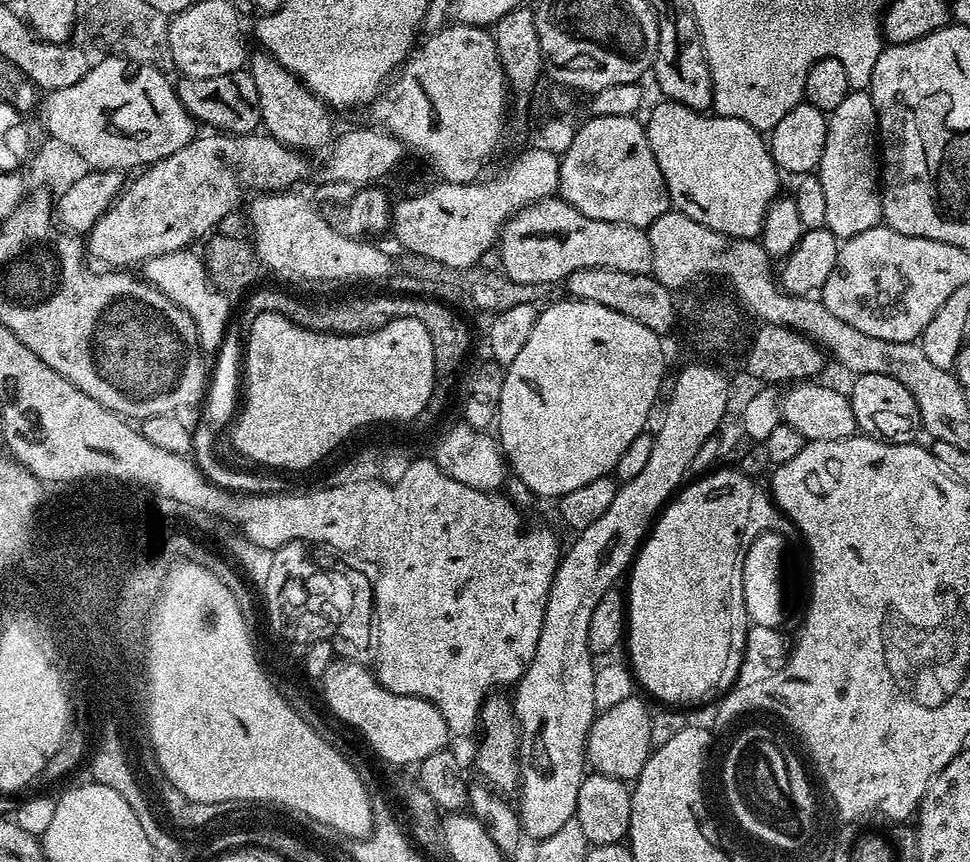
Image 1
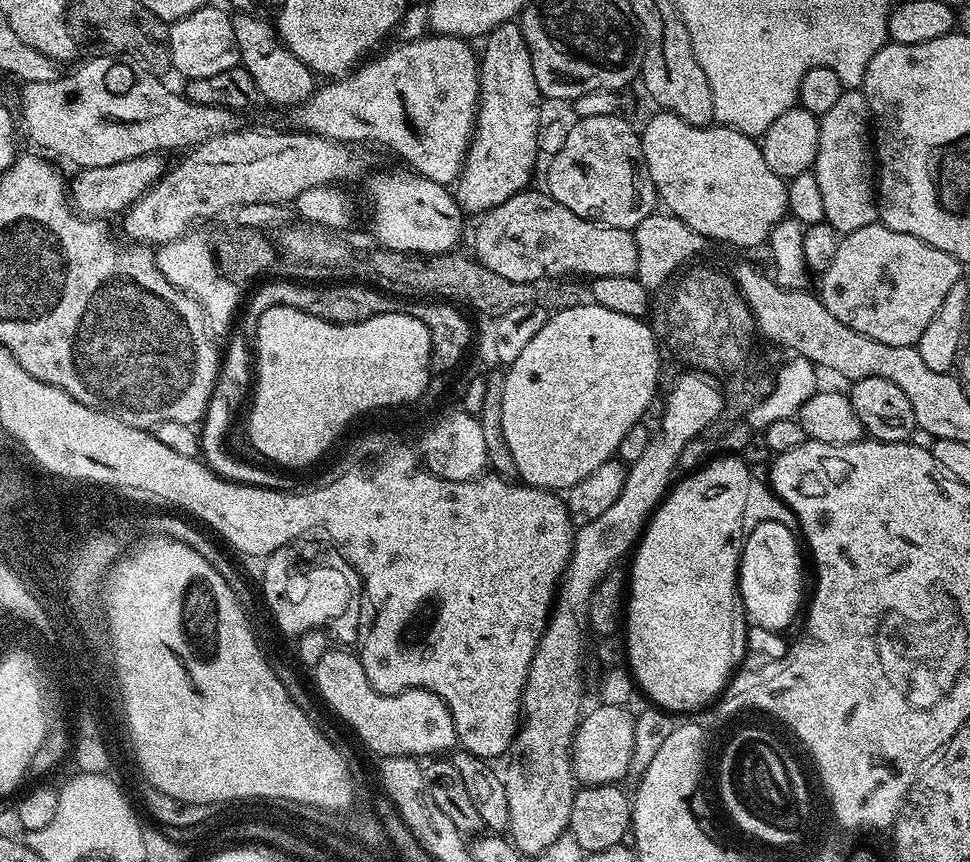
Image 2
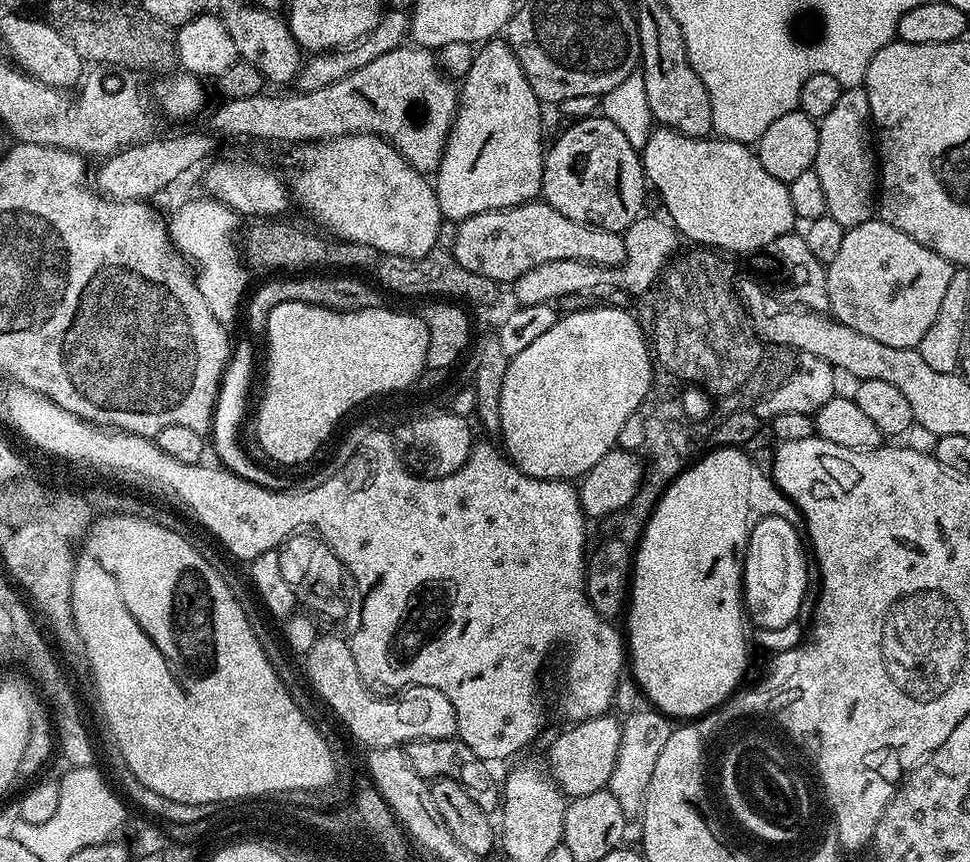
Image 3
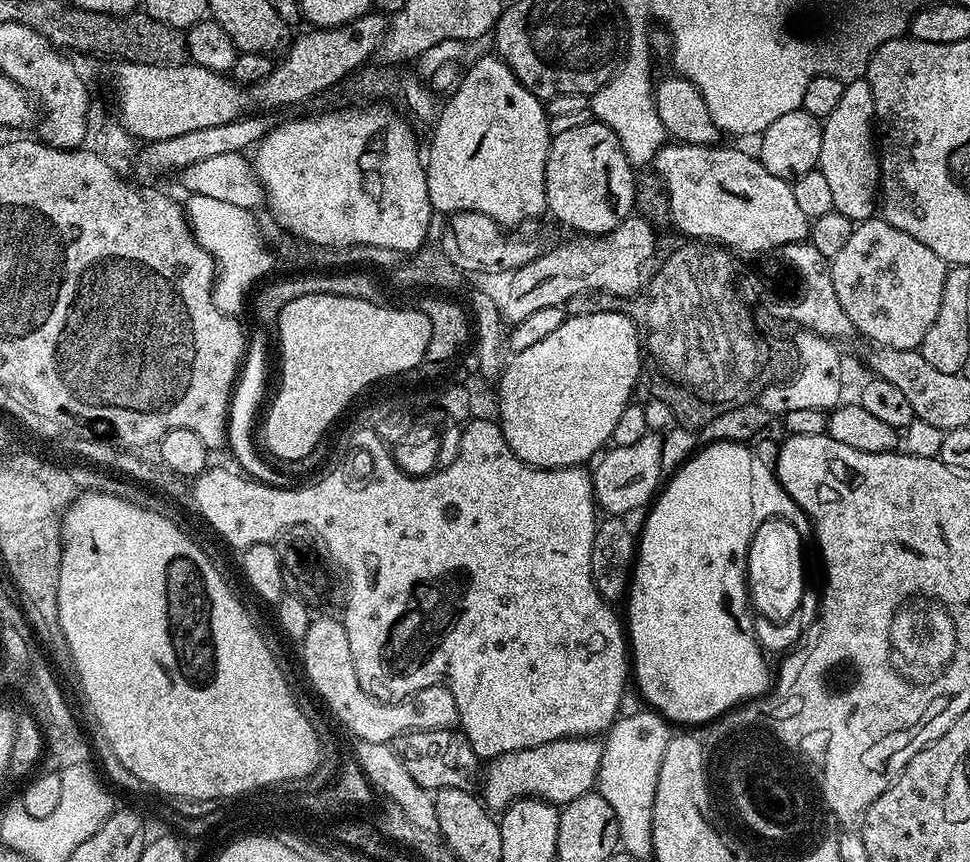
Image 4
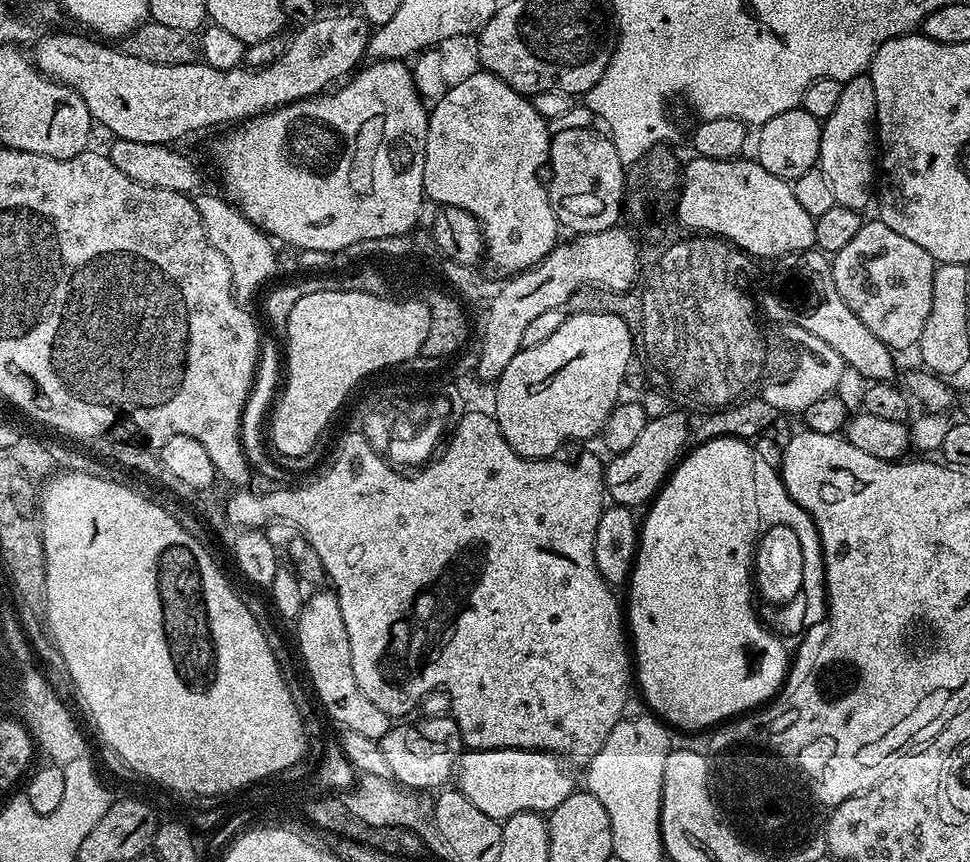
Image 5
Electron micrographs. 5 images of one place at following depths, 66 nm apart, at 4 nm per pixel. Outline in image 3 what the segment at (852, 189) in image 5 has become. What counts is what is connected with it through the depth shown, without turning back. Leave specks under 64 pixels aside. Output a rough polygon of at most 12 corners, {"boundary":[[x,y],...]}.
{"boundary":[[863,87],[818,121],[814,167],[845,230],[878,208],[878,156]]}

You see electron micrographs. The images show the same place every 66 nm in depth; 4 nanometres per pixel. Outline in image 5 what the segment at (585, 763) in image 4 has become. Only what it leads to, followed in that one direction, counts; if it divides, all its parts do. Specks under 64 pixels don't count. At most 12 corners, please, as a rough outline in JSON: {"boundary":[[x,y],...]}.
{"boundary":[[473,748],[454,784],[503,822],[577,787],[555,752]]}

